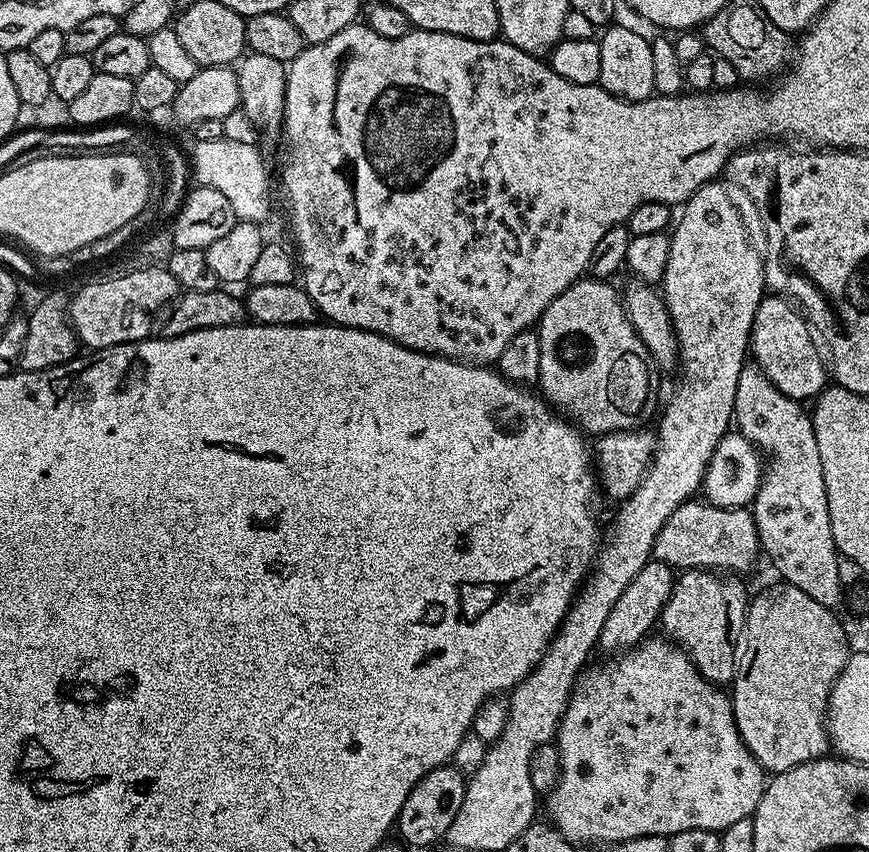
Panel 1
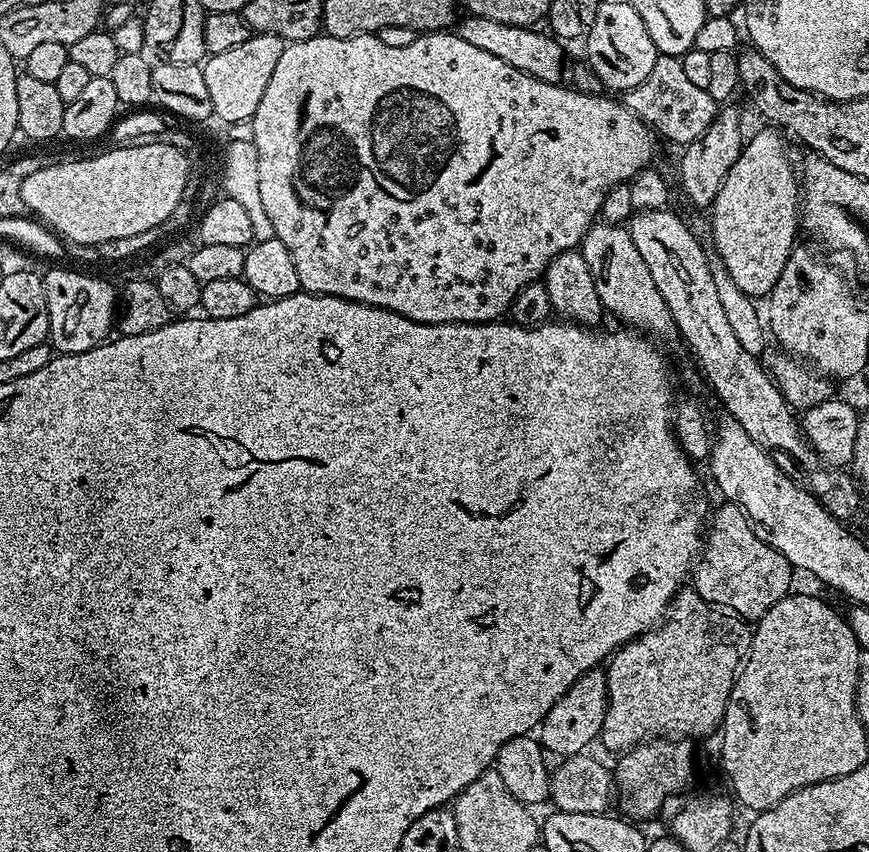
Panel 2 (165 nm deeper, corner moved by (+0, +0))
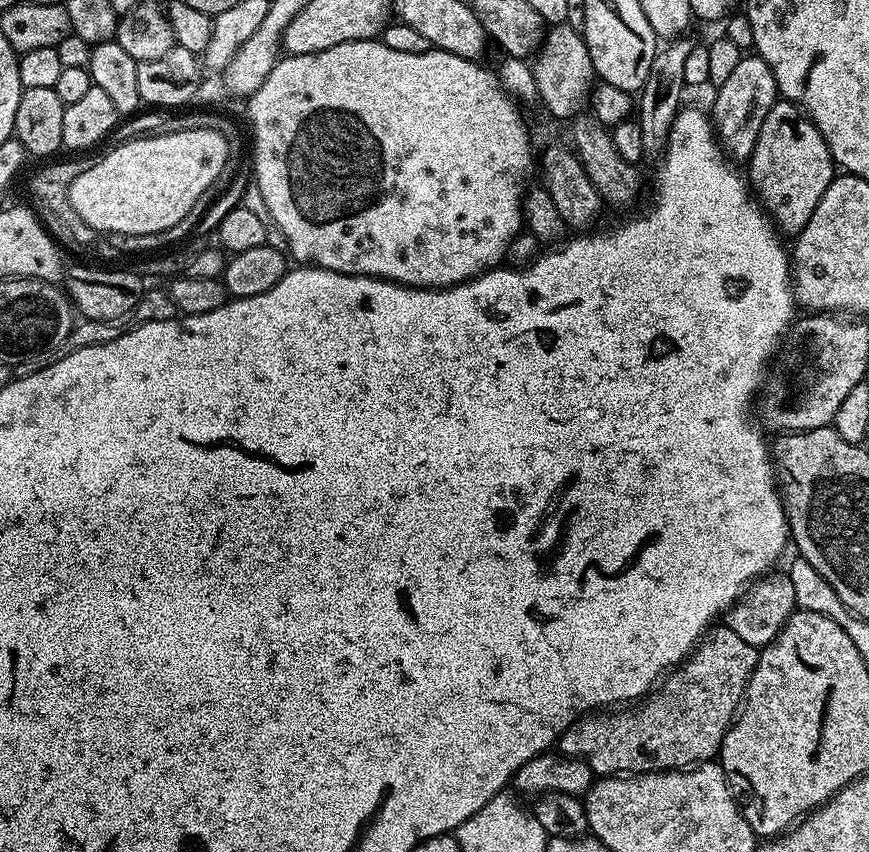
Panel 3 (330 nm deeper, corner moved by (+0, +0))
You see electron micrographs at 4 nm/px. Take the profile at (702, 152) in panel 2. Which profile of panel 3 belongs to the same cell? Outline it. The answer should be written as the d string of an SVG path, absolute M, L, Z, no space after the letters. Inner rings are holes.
M744 54L741 55L738 67L730 73L730 78L719 84L715 92L716 101L712 104L712 112L710 111L714 135L721 149L729 157L733 156L733 161L747 161L756 145L758 130L762 130L766 114L770 114L778 99L774 74L762 57Z

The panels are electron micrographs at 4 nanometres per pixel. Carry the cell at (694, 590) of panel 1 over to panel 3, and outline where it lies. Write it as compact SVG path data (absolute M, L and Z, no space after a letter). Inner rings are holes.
M713 626L705 631L699 644L688 653L688 659L651 695L641 699L638 706L629 707L632 708L629 712L609 711L612 712L609 716L585 714L579 717L576 723L570 725L558 738L559 751L569 758L579 757L586 761L592 767L593 773L600 778L617 774L687 770L697 764L711 761L719 753L720 743L724 741L724 736L738 715L744 690L748 687L748 679L759 657L759 651L750 646L750 642L738 638L734 630L726 626Z

